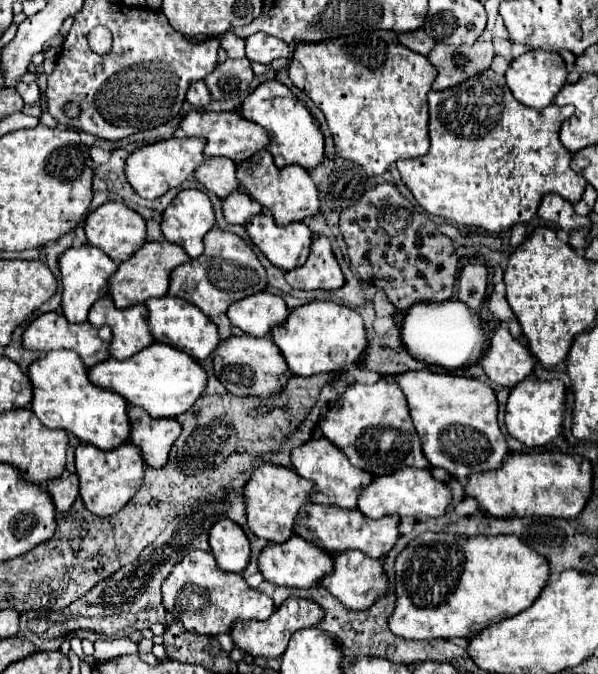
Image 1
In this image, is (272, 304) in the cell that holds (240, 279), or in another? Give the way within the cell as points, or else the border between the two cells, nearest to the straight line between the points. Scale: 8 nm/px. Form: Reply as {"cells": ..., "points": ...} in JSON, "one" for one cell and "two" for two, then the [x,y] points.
{"cells":"two","points":[[226,314],[227,309],[235,301],[240,301],[249,297],[249,295],[269,290]]}

